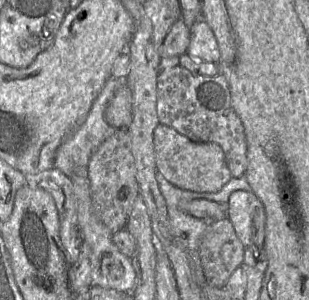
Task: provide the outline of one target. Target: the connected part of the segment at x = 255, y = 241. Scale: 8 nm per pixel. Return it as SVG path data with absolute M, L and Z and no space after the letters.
M234 191L228 201L228 217L244 248L263 248L265 209L252 191Z

